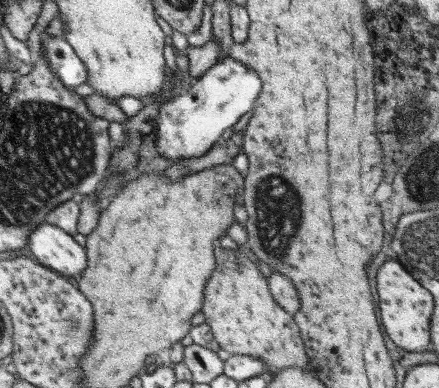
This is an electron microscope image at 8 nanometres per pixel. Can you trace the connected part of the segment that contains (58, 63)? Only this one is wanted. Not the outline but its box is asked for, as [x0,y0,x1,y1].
[41,31,89,87]

